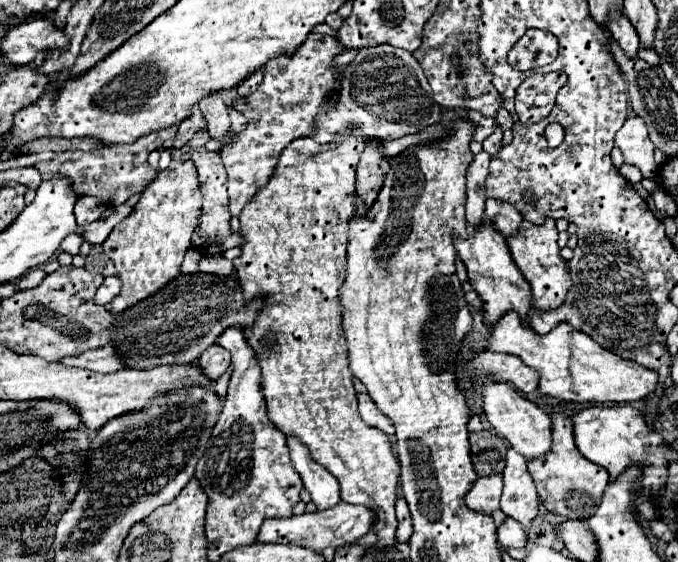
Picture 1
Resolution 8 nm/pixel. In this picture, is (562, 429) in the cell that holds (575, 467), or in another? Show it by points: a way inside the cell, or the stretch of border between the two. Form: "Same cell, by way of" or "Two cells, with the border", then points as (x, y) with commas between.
Same cell, by way of (562, 450)

